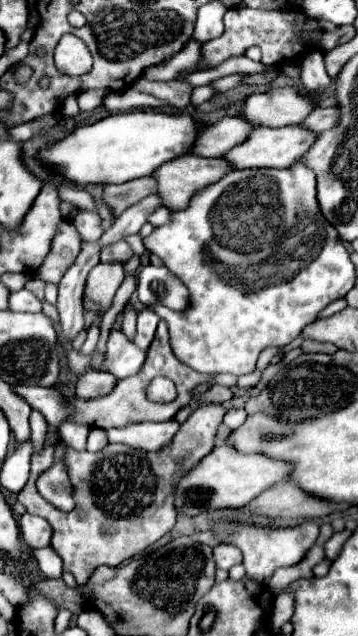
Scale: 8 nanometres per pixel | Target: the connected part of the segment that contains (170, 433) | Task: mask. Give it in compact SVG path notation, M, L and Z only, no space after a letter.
M167 420L167 422L139 422L131 424L125 428L107 428L107 440L109 442L123 442L133 448L141 448L147 452L155 452L163 448L165 444L171 442L175 432L179 430L177 420Z

